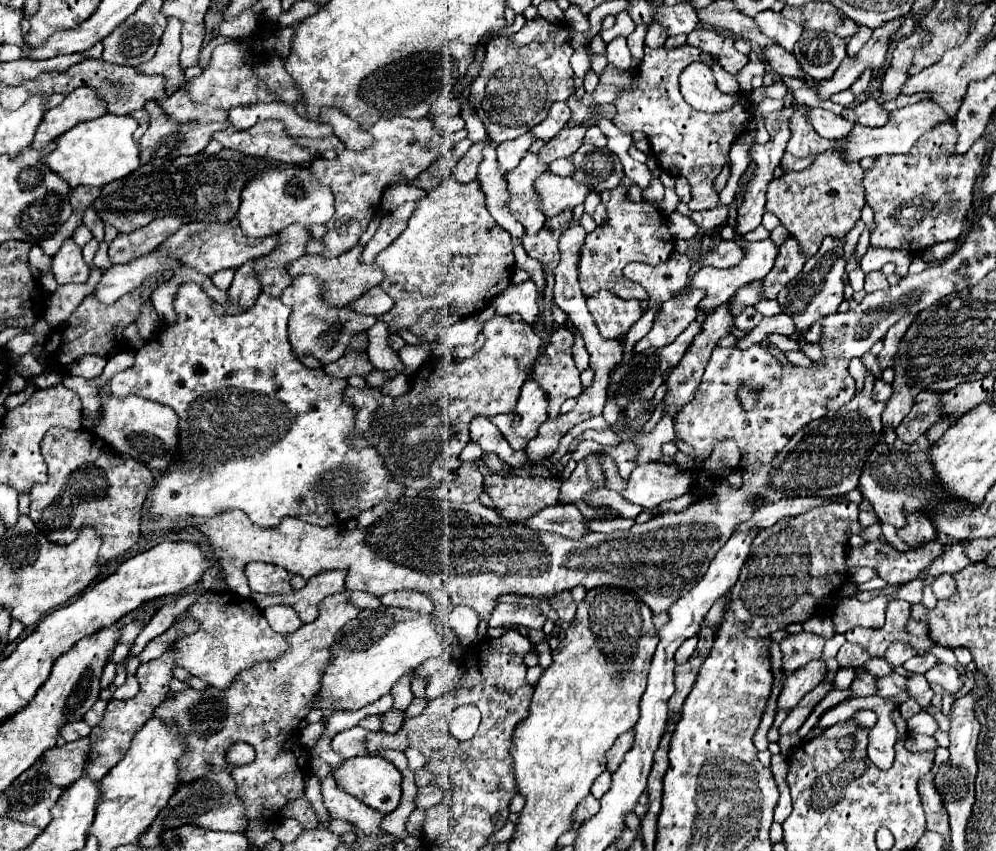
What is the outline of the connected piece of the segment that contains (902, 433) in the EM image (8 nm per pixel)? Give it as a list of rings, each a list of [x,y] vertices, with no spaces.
[[[922,391],[914,397],[914,405],[910,413],[904,417],[904,421],[896,427],[896,435],[904,443],[914,443],[920,435],[928,431],[930,425],[934,425],[940,419],[940,413],[936,411],[936,403],[940,403],[940,395],[932,391]]]

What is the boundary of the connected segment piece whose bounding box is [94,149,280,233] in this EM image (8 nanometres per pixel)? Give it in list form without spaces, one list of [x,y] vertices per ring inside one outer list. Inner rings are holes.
[[[222,149],[218,155],[198,153],[192,157],[176,157],[170,167],[142,165],[132,175],[112,181],[102,189],[94,207],[106,225],[114,225],[120,233],[132,233],[148,225],[156,217],[182,215],[190,221],[230,223],[240,205],[242,189],[280,161],[242,155],[232,149]]]

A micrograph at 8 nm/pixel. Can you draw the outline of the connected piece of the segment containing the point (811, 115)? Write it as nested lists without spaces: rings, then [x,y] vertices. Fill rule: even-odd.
[[[820,107],[808,111],[808,121],[814,127],[814,131],[824,139],[840,139],[848,135],[848,131],[854,127],[852,121],[846,121],[844,117],[834,115],[832,111]]]

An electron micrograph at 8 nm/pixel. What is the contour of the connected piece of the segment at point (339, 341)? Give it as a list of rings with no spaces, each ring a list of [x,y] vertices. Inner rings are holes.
[[[312,275],[296,277],[296,281],[292,281],[288,289],[284,289],[280,299],[284,305],[292,309],[288,319],[288,339],[292,349],[298,355],[318,359],[322,365],[328,365],[340,359],[344,349],[350,345],[352,335],[368,331],[376,323],[376,317],[358,315],[348,307],[342,307],[342,309],[328,307],[320,295],[320,283],[316,283]]]

